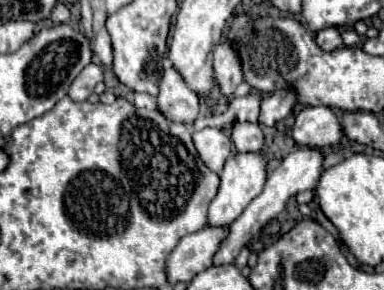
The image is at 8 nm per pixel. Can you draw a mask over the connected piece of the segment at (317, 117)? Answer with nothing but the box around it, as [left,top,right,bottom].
[292,106,344,148]

